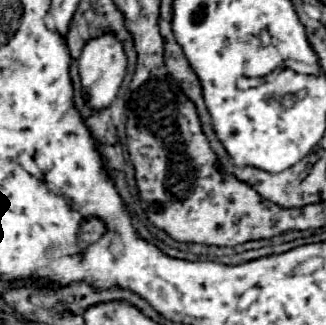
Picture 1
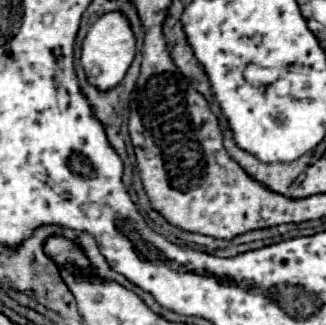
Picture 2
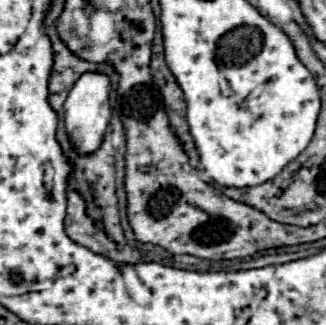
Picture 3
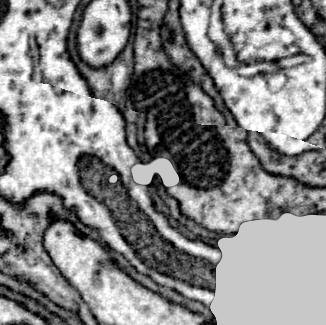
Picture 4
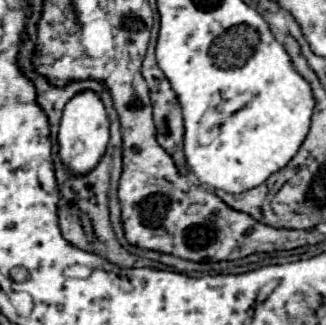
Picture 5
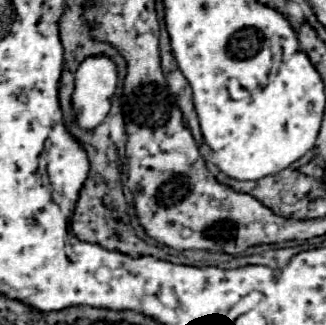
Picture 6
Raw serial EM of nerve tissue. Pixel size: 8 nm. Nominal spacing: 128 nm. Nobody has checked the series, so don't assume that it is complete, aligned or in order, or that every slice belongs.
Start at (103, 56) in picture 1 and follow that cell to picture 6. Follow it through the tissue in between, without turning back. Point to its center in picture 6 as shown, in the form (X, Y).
(96, 82)

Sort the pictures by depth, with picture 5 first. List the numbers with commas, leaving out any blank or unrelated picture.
5, 3, 6, 1, 2, 4

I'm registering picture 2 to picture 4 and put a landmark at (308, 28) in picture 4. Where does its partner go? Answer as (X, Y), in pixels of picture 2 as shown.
(319, 31)

